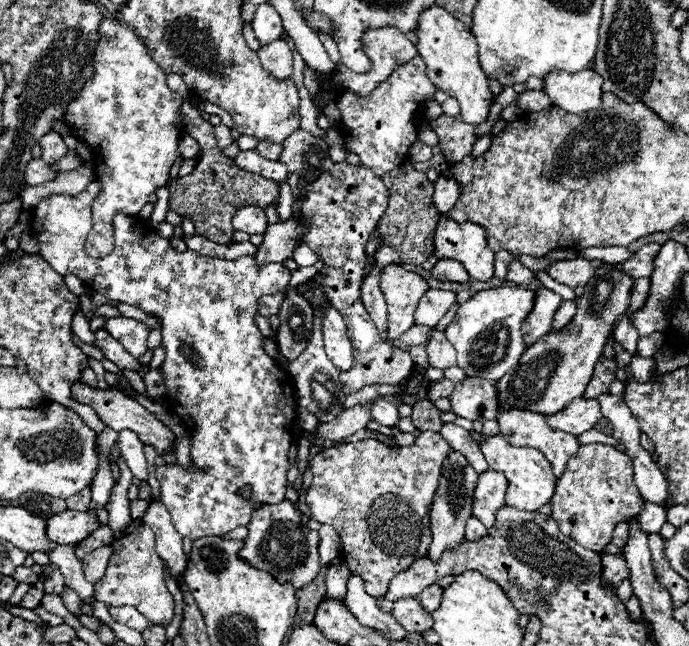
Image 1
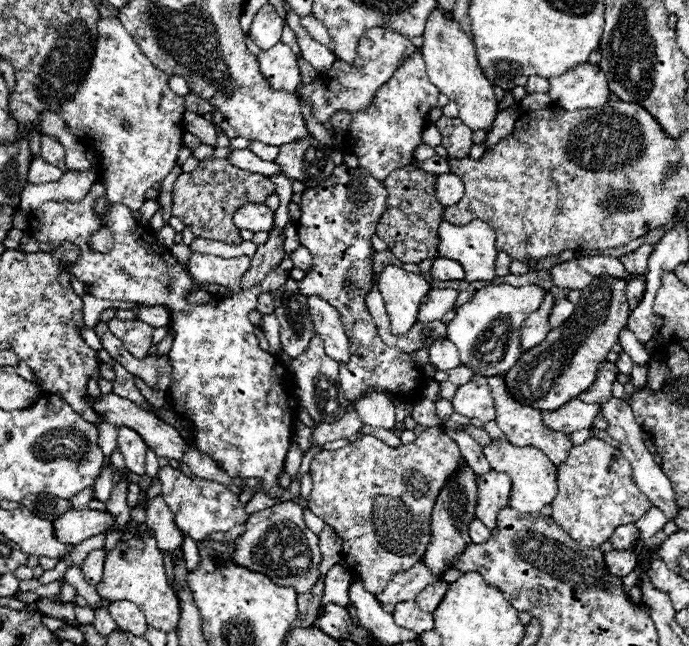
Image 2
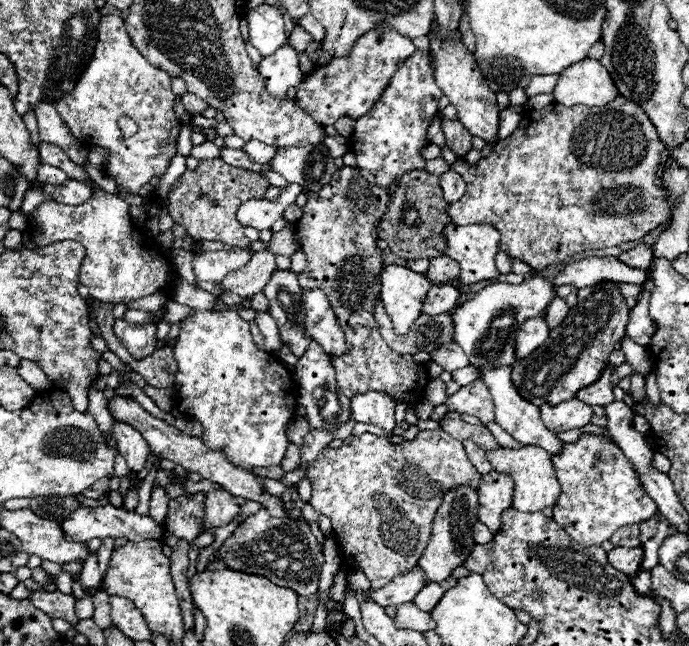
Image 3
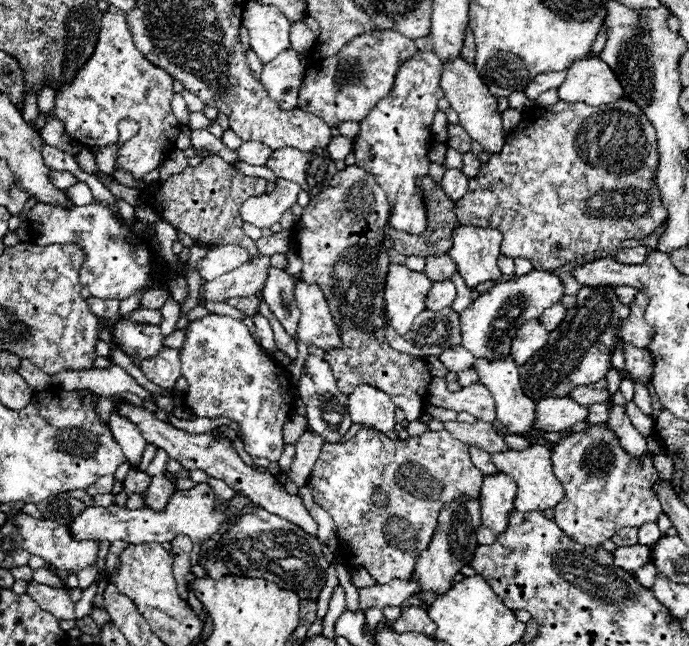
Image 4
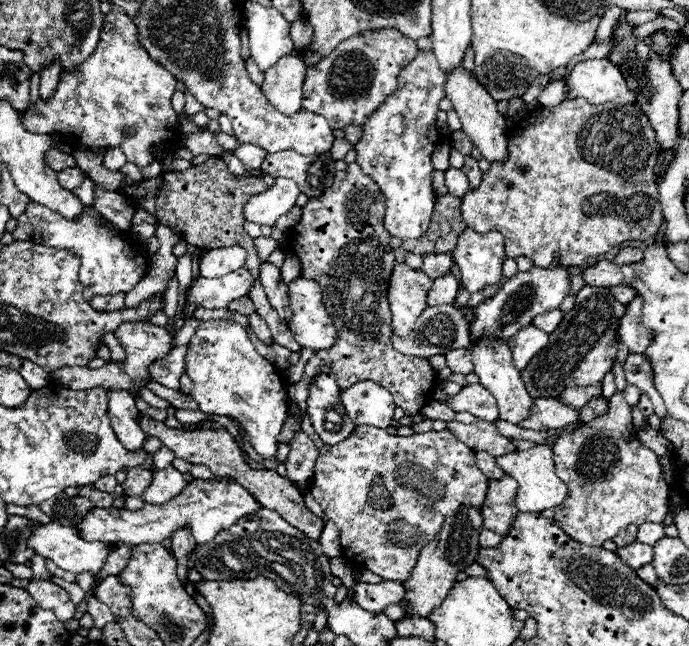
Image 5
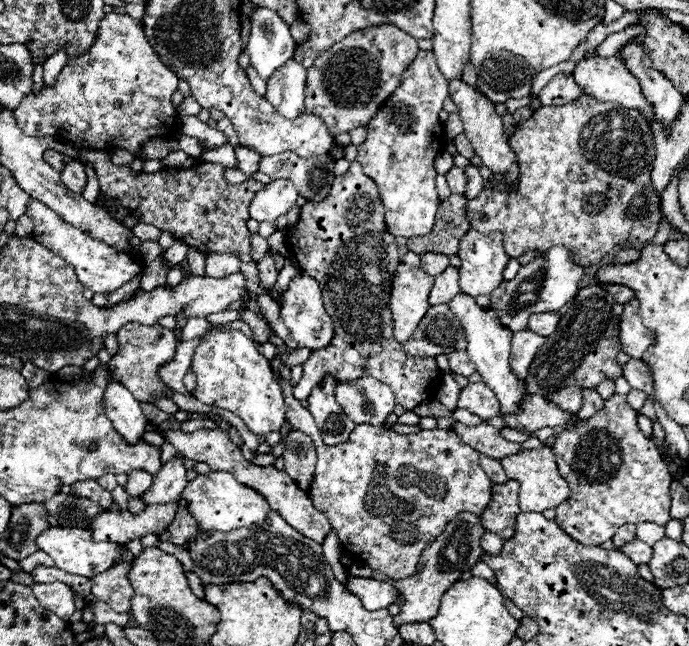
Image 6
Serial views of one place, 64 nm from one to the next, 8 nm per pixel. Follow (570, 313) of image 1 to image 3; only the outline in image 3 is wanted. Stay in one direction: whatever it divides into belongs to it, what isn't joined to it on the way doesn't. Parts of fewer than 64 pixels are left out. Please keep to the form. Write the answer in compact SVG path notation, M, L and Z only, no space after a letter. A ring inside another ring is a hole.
M554 298L552 304L550 304L548 310L546 310L546 316L544 316L548 328L550 328L550 330L556 328L556 326L558 326L566 316L568 316L568 312L570 312L568 304L566 304L562 298Z

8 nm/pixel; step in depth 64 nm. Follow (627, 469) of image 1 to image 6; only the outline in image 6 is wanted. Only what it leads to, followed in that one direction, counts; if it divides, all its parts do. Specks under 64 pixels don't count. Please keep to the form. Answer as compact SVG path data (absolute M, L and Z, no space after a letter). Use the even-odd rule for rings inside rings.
M614 394L612 398L604 400L604 408L598 410L590 420L576 422L562 430L556 436L552 446L554 460L558 464L560 476L570 484L570 496L556 508L554 522L576 542L586 546L600 546L618 532L624 524L640 524L640 522L654 522L666 526L670 522L670 484L672 476L668 464L662 460L658 448L650 438L642 434L636 424L636 412L626 402L626 396Z

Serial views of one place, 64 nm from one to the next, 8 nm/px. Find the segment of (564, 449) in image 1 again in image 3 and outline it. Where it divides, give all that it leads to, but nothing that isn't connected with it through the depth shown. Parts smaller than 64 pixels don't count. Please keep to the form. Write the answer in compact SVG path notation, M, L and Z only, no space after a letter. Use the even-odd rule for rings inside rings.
M506 366L506 368L492 368L492 370L486 370L486 368L480 368L480 378L482 382L490 388L490 394L492 394L492 400L494 400L494 410L496 410L496 422L510 434L514 436L520 444L524 446L540 446L544 448L550 456L558 454L558 450L562 448L562 442L556 438L554 432L546 430L542 420L540 420L540 410L538 406L530 404L528 400L522 400L522 396L518 394L514 382L512 382L512 366Z

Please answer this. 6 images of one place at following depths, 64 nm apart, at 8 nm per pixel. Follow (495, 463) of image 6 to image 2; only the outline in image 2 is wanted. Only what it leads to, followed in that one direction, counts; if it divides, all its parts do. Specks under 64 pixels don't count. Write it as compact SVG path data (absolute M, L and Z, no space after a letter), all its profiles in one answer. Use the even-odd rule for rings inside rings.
M452 432L450 436L458 442L458 448L460 448L462 456L466 458L468 466L470 466L478 476L482 476L482 474L486 474L486 472L492 470L490 464L486 462L486 458L484 458L482 446L480 446L478 442L474 442L466 432Z

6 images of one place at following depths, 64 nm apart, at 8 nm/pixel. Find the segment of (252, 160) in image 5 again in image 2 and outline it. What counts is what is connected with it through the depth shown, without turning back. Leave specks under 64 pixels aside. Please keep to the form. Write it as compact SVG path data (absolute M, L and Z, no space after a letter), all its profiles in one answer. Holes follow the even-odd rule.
M252 142L248 146L250 152L254 152L260 160L274 160L280 152L280 148L274 148L274 146L268 146L268 144L258 144L258 142Z

